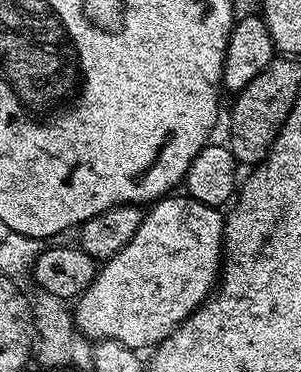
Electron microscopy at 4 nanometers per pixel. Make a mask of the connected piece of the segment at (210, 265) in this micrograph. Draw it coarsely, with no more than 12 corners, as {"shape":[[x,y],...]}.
{"shape":[[161,198],[76,298],[85,333],[156,347],[210,297],[223,213]]}

